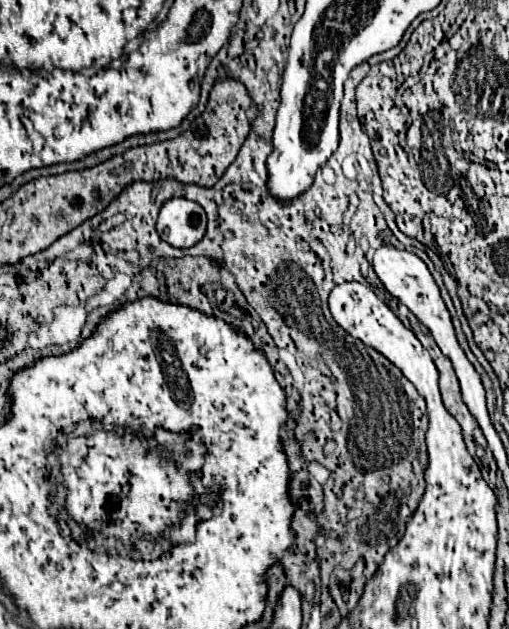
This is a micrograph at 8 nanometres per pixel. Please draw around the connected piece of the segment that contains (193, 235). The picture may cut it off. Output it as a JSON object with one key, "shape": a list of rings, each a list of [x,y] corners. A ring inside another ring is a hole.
{"shape":[[[182,197],[170,199],[160,209],[156,229],[160,239],[168,245],[176,249],[188,249],[204,237],[206,215],[194,201],[186,201]]]}

